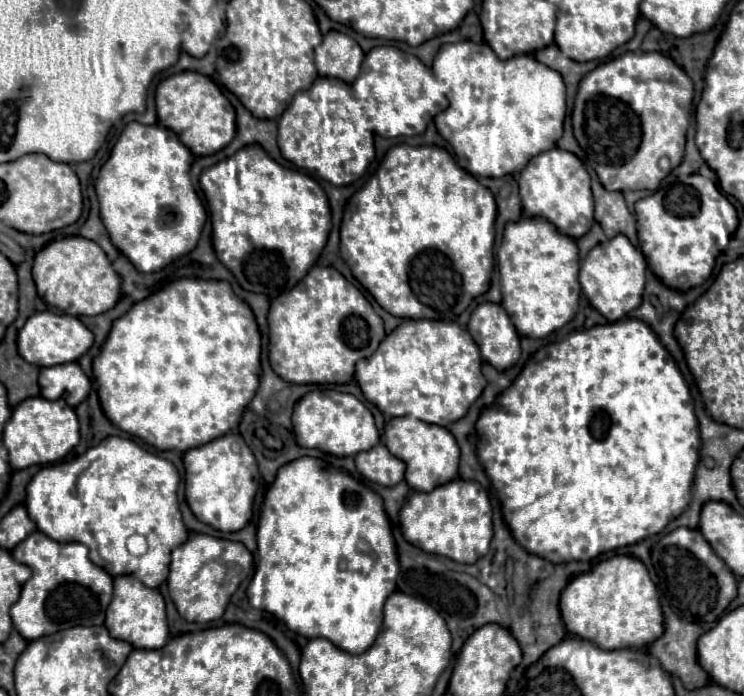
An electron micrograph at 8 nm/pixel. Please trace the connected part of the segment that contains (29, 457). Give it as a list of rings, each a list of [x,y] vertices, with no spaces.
[[[29,397],[11,408],[9,423],[3,425],[3,443],[7,447],[7,461],[11,474],[29,465],[45,465],[61,461],[79,443],[79,421],[63,399],[47,401],[45,397]]]

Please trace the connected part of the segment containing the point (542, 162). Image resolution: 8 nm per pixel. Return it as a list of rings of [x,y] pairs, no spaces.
[[[559,147],[535,155],[525,169],[516,176],[519,195],[523,201],[523,213],[529,217],[541,215],[559,227],[561,233],[579,239],[593,225],[593,195],[591,179],[583,163],[569,151]]]

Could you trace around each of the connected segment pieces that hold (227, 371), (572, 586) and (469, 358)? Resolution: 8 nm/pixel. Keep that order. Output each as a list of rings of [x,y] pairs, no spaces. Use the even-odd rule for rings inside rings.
[[[181,277],[151,297],[137,301],[113,323],[101,353],[93,359],[93,375],[99,385],[101,407],[113,425],[161,451],[187,451],[239,425],[243,411],[259,387],[259,357],[261,335],[255,315],[233,293],[229,281]]]
[[[615,555],[611,559],[597,563],[591,571],[573,577],[571,583],[565,587],[565,591],[561,593],[559,609],[561,619],[569,633],[581,639],[589,639],[601,649],[621,649],[621,647],[641,649],[663,635],[663,613],[657,599],[655,583],[651,581],[645,565],[631,555]]]
[[[405,319],[369,359],[357,363],[355,379],[365,399],[385,415],[411,415],[441,427],[461,419],[487,385],[481,373],[481,353],[473,337],[461,325],[431,319]]]

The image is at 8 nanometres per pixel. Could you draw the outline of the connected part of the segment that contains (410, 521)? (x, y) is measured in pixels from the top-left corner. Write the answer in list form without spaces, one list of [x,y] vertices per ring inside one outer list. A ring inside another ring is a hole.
[[[453,479],[431,493],[413,491],[399,513],[403,537],[427,553],[437,553],[459,563],[475,563],[489,549],[493,537],[491,505],[477,481]]]

